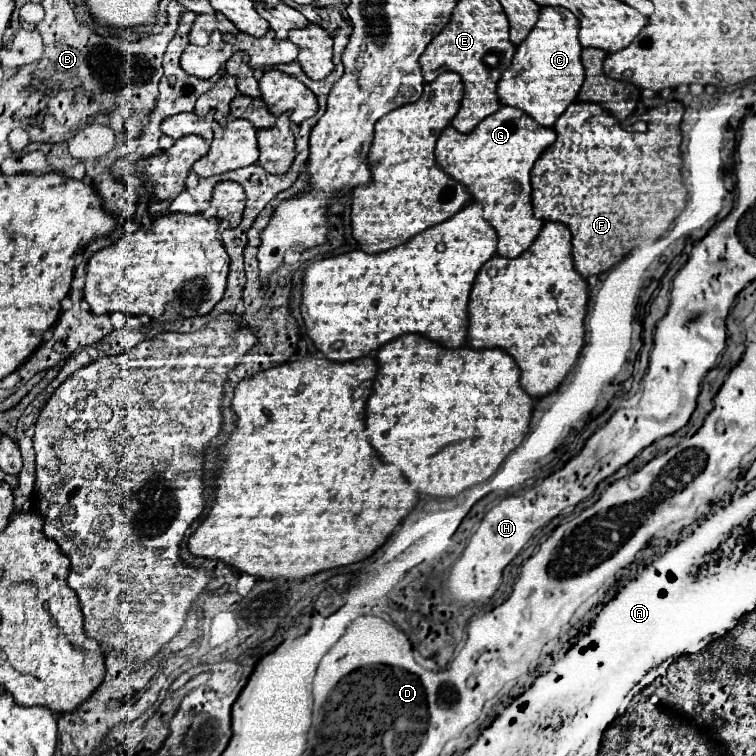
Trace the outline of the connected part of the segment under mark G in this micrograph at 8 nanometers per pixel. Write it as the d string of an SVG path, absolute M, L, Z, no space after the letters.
M500 106L498 112L490 114L484 122L480 122L472 132L462 134L454 130L452 126L446 126L444 132L438 138L436 144L436 160L442 164L442 168L452 174L458 182L470 188L472 198L478 200L484 206L484 218L494 226L498 234L498 254L506 258L516 258L520 256L540 234L544 220L536 218L532 212L532 188L530 188L530 170L538 156L556 140L556 134L552 128L544 128L536 124L528 114L520 112L518 108L512 106Z

